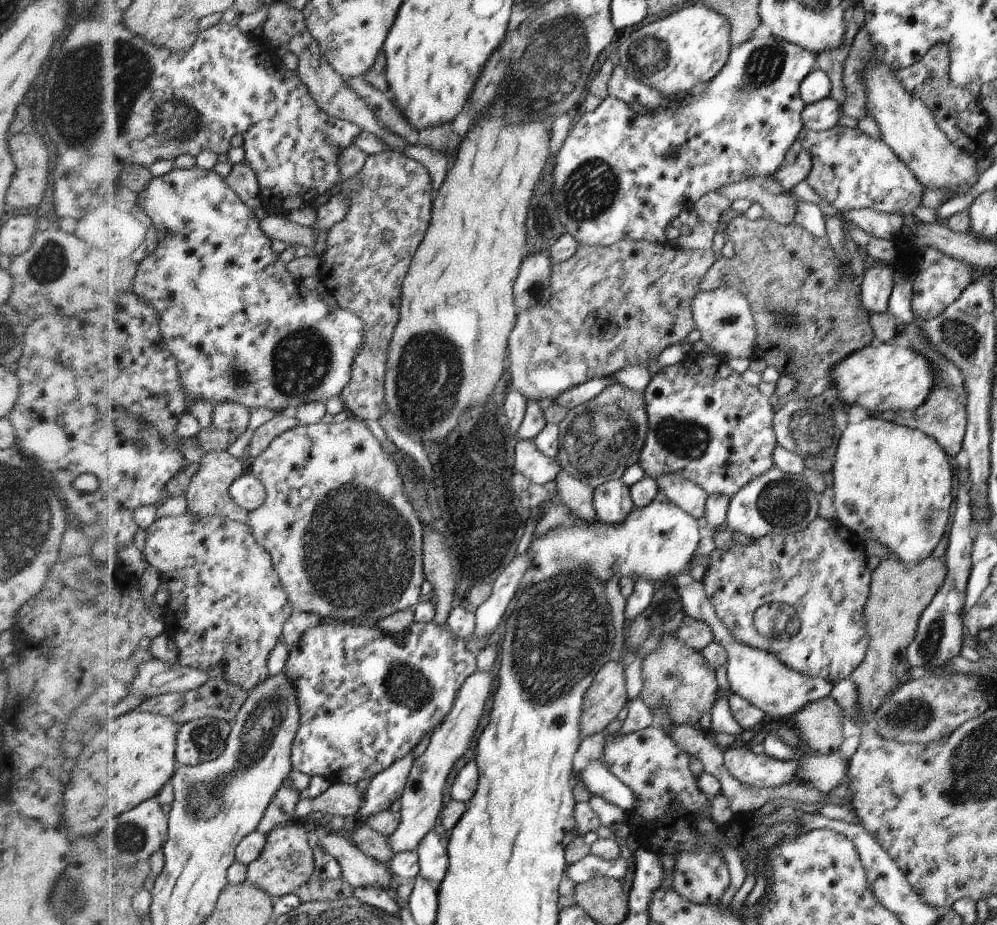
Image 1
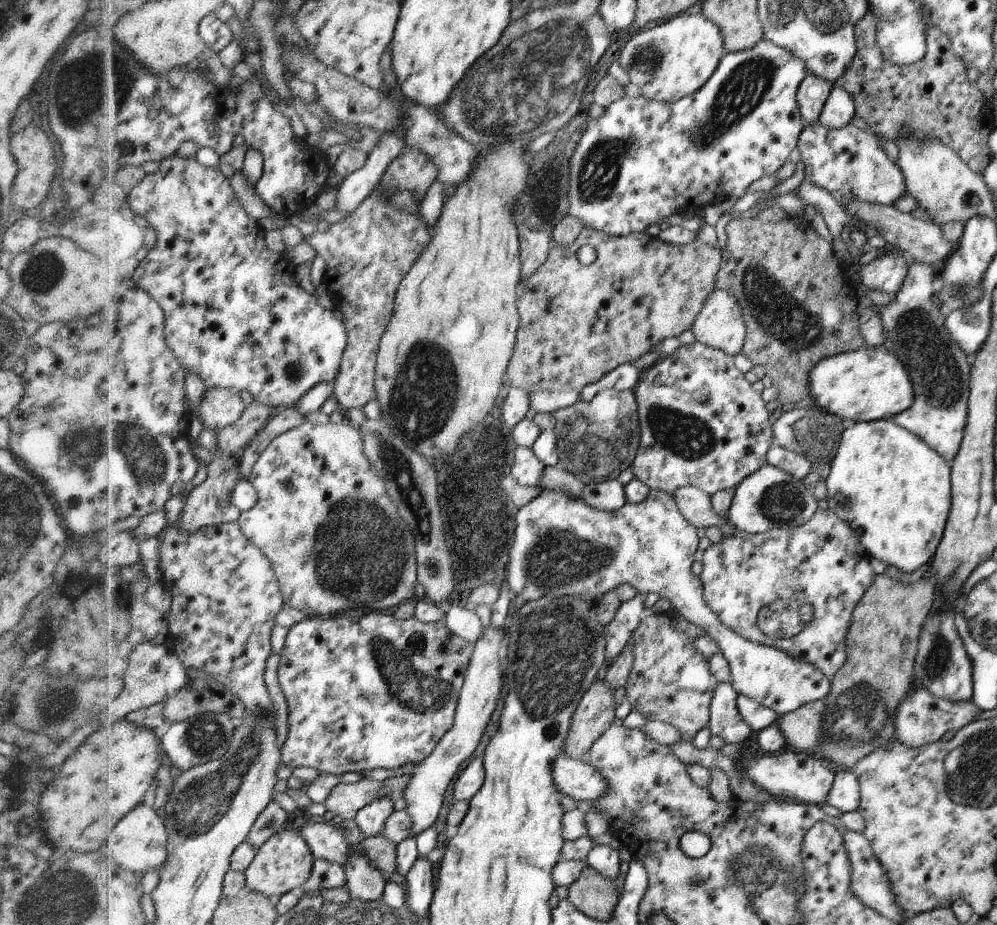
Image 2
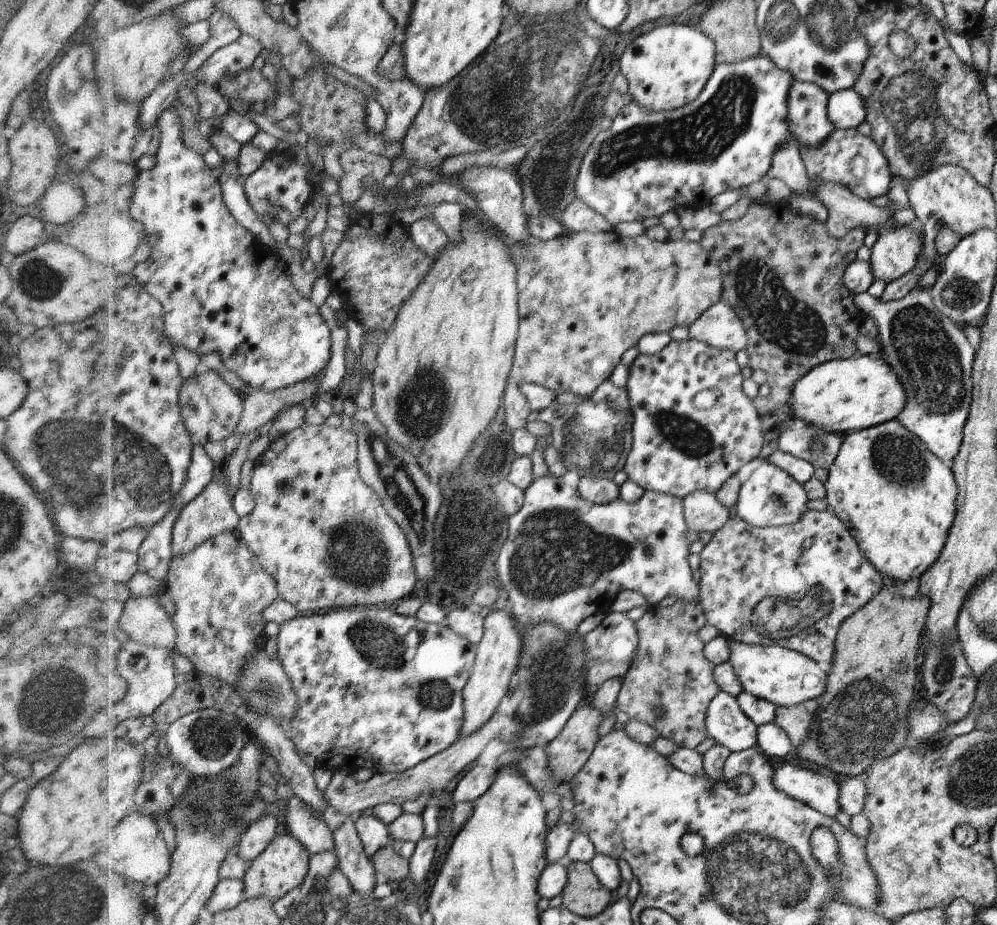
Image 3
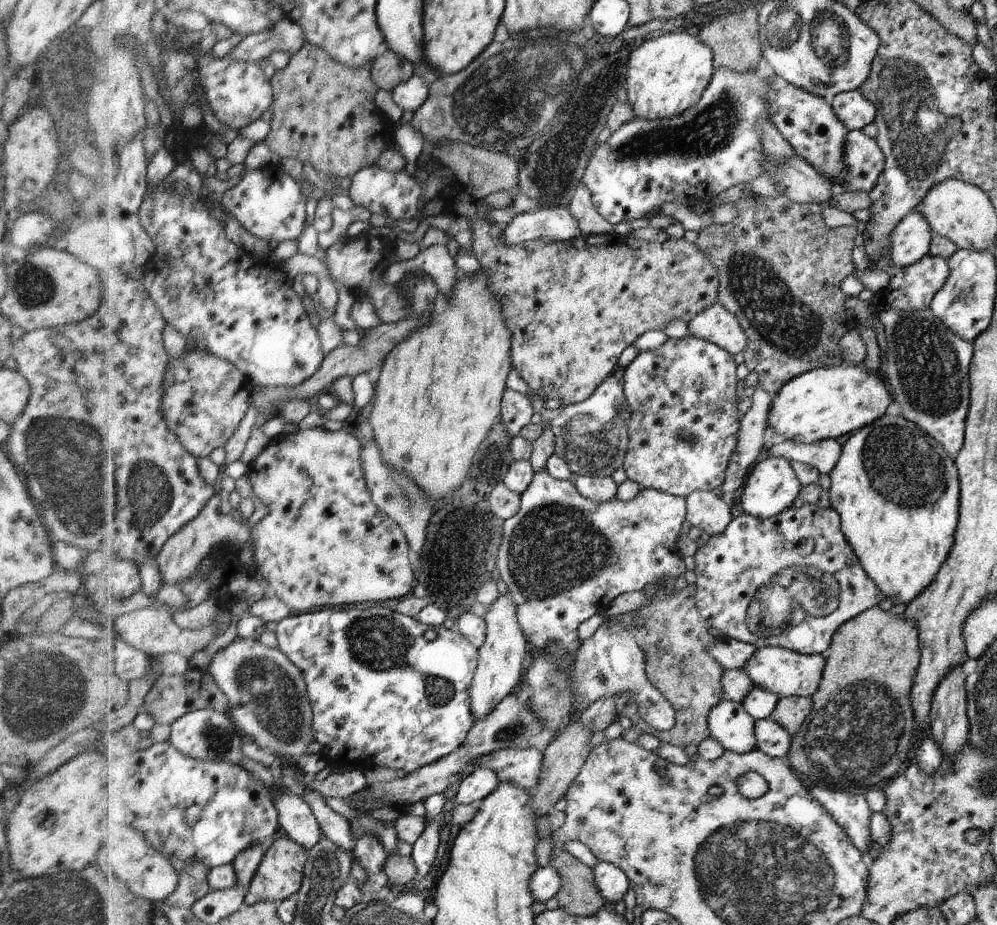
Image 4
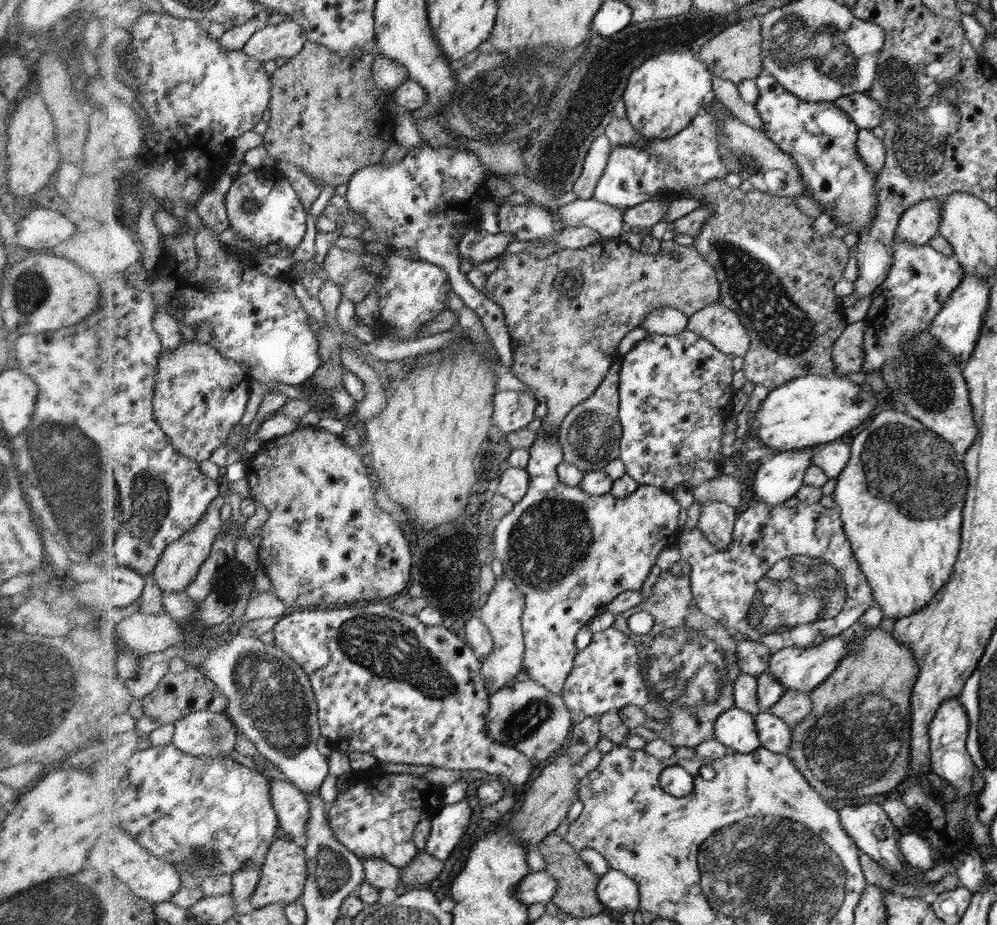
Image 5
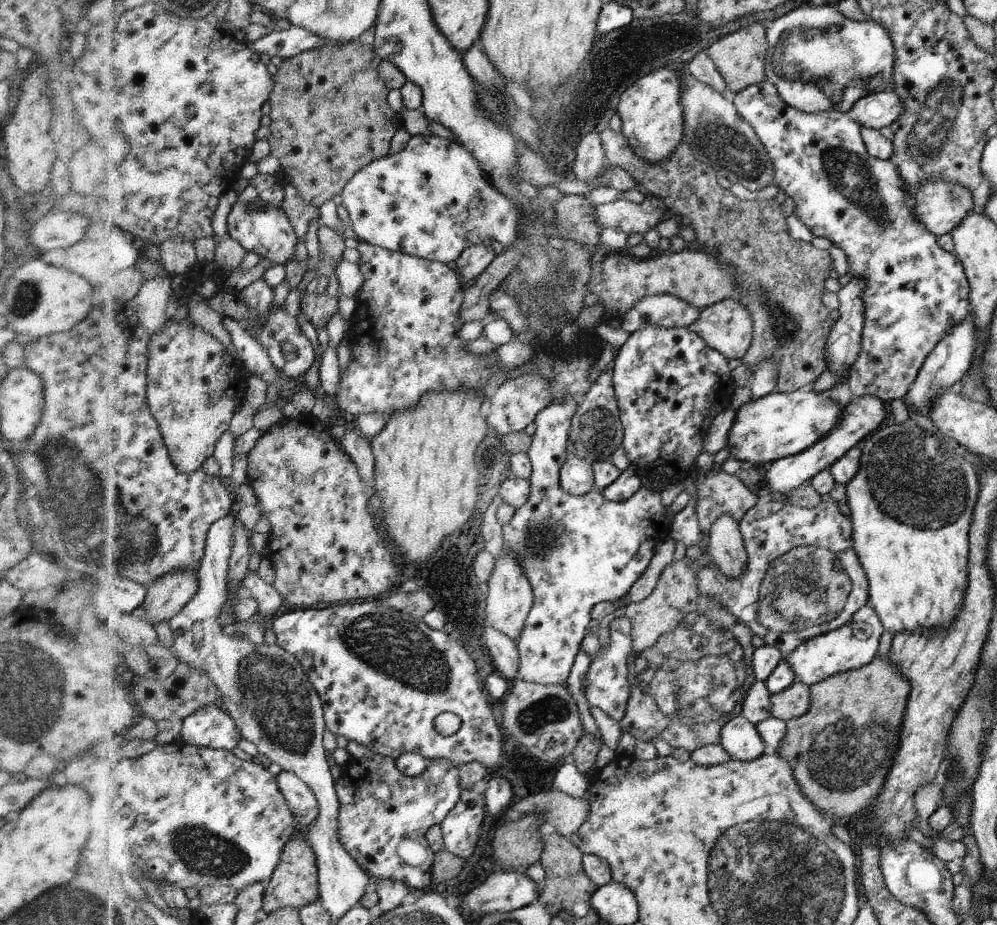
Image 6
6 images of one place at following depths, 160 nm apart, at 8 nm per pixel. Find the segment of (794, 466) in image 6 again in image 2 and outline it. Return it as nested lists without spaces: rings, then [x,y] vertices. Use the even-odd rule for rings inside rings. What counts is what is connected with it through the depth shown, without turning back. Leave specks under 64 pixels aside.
[[[762,465],[734,489],[735,495],[726,518],[736,530],[748,531],[749,533],[765,533],[773,528],[795,527],[804,524],[818,510],[817,500],[806,488],[803,481],[794,478],[791,474],[776,468],[774,465]]]

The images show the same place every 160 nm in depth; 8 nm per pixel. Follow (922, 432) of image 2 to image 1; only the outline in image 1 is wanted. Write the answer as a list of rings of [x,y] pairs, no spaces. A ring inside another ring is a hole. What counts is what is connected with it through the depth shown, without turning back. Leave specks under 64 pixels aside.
[[[914,317],[913,321],[900,325],[897,330],[897,340],[903,341],[915,351],[922,353],[931,363],[935,372],[935,385],[932,385],[931,394],[926,402],[913,411],[888,411],[886,413],[874,413],[874,416],[899,423],[911,429],[918,429],[939,442],[939,445],[947,451],[950,458],[962,450],[962,438],[966,430],[966,390],[964,390],[963,372],[956,363],[946,358],[936,347],[930,344],[926,338],[922,326],[924,320]]]

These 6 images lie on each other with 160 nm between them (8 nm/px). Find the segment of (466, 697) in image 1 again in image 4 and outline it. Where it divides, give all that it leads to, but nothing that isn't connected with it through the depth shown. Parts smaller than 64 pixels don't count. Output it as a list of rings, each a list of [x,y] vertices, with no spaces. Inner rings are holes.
[[[507,592],[488,607],[483,617],[487,631],[485,641],[480,649],[480,670],[475,670],[476,686],[472,686],[472,702],[476,702],[476,720],[487,717],[487,714],[503,700],[504,696],[514,692],[514,686],[522,678],[522,662],[526,656],[526,635],[518,621],[518,605],[513,596]]]

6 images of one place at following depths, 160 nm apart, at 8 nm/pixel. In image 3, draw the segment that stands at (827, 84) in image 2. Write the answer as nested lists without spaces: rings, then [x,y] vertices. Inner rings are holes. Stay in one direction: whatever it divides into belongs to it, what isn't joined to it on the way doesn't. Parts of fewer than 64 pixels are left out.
[[[795,81],[787,96],[789,134],[805,147],[819,147],[836,128],[827,114],[830,95],[814,83]]]

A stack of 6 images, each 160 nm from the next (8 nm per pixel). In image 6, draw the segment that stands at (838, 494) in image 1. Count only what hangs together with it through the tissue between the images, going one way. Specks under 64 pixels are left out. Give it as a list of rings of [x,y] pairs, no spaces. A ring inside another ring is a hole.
[[[905,422],[902,424],[890,424],[890,426],[882,425],[879,429],[872,431],[860,444],[861,447],[861,459],[860,459],[860,468],[856,473],[856,476],[846,485],[847,486],[847,499],[848,505],[850,506],[850,510],[852,510],[850,517],[852,517],[853,522],[853,541],[855,542],[855,550],[858,555],[858,560],[862,563],[862,568],[866,573],[868,582],[869,582],[869,602],[876,611],[876,614],[879,615],[879,619],[883,623],[883,627],[886,631],[891,632],[892,634],[898,633],[917,633],[918,635],[926,635],[927,633],[936,633],[941,629],[948,629],[951,625],[955,624],[955,621],[959,618],[961,611],[963,610],[963,606],[965,604],[965,592],[968,588],[968,530],[970,530],[972,524],[972,512],[974,512],[974,507],[976,506],[978,500],[978,476],[976,476],[976,470],[974,470],[974,466],[968,462],[968,458],[966,458],[966,450],[962,445],[958,445],[958,443],[950,438],[942,440],[941,436],[936,436],[936,434],[931,433],[929,431],[925,431],[920,427],[916,426],[913,423]]]

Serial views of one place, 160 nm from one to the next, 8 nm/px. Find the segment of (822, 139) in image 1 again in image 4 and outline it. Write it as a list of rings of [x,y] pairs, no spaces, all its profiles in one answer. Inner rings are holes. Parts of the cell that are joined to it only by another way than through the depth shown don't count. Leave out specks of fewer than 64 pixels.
[[[862,129],[849,132],[843,161],[849,173],[835,179],[841,191],[862,190],[869,193],[886,168],[883,149],[875,138],[868,137]]]

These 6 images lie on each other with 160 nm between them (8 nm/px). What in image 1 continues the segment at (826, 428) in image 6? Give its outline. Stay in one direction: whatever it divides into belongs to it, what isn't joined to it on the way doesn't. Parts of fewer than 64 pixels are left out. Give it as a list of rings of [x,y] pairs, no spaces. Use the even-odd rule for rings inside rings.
[[[896,339],[876,347],[866,345],[838,361],[831,370],[831,380],[845,409],[862,406],[874,414],[913,411],[922,406],[935,385],[935,372],[922,353]]]

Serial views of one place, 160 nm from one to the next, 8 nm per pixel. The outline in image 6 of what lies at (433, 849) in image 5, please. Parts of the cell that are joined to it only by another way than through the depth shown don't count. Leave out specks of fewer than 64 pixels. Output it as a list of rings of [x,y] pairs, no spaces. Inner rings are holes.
[[[482,786],[462,790],[454,808],[439,824],[445,844],[444,850],[462,858],[472,856],[478,842],[478,830],[486,815]]]

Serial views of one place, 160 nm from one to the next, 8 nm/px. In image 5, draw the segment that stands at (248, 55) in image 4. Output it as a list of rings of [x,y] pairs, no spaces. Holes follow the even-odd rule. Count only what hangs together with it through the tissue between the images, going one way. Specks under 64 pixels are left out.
[[[290,18],[279,25],[259,30],[245,46],[245,51],[262,62],[298,56],[308,42],[308,34],[300,21]]]

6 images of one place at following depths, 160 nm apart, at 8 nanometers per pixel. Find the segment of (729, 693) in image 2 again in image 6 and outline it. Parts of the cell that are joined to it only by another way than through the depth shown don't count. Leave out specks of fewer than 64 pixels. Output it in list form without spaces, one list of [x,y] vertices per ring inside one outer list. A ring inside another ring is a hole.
[[[741,714],[728,721],[722,730],[721,745],[737,761],[753,761],[768,749],[755,724]]]

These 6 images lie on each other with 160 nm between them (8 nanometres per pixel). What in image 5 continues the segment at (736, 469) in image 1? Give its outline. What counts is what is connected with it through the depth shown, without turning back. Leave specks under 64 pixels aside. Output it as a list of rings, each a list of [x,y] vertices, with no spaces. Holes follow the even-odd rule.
[[[684,329],[675,335],[648,333],[621,358],[619,370],[619,419],[623,435],[619,442],[619,458],[626,472],[640,485],[654,485],[664,490],[677,486],[688,489],[714,477],[714,474],[694,474],[700,466],[702,472],[714,468],[722,455],[722,432],[724,423],[733,414],[732,397],[735,390],[731,385],[732,356],[721,353],[708,339],[695,331]],[[690,466],[690,470],[686,470]],[[696,478],[696,484],[690,480]]]

